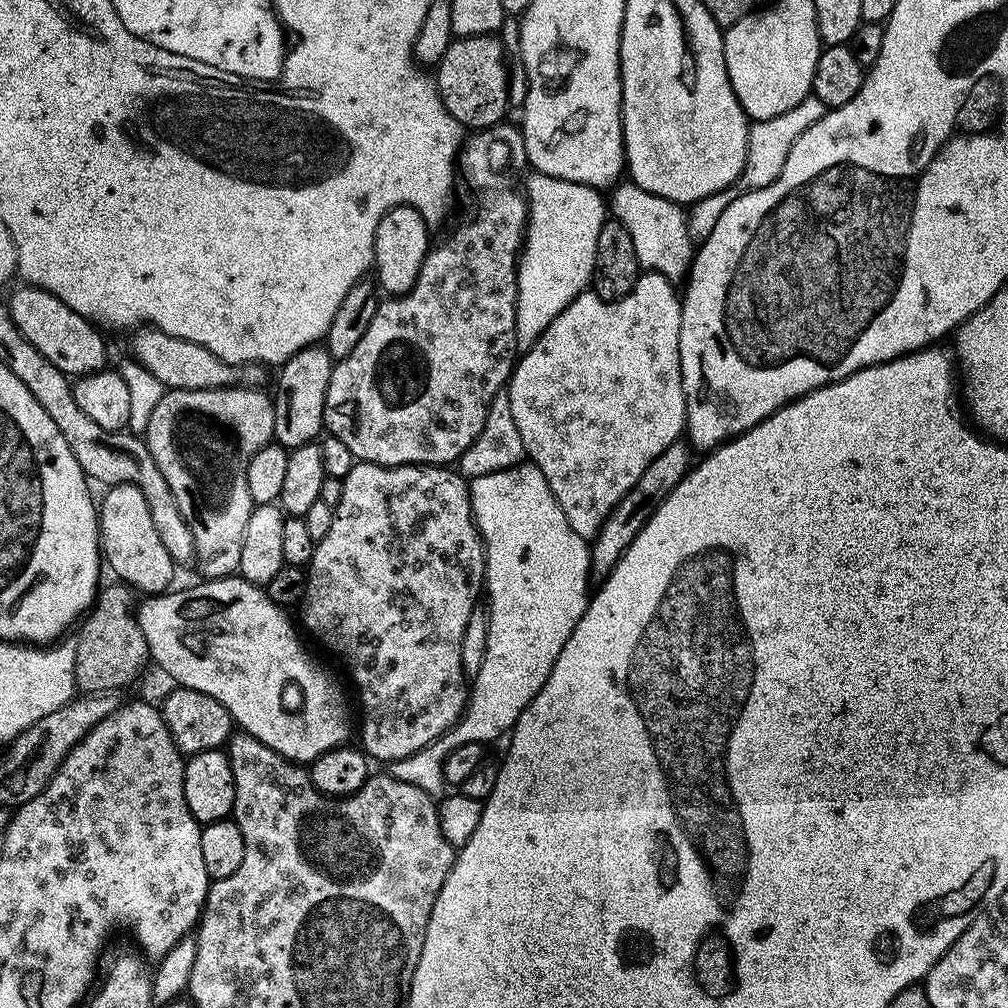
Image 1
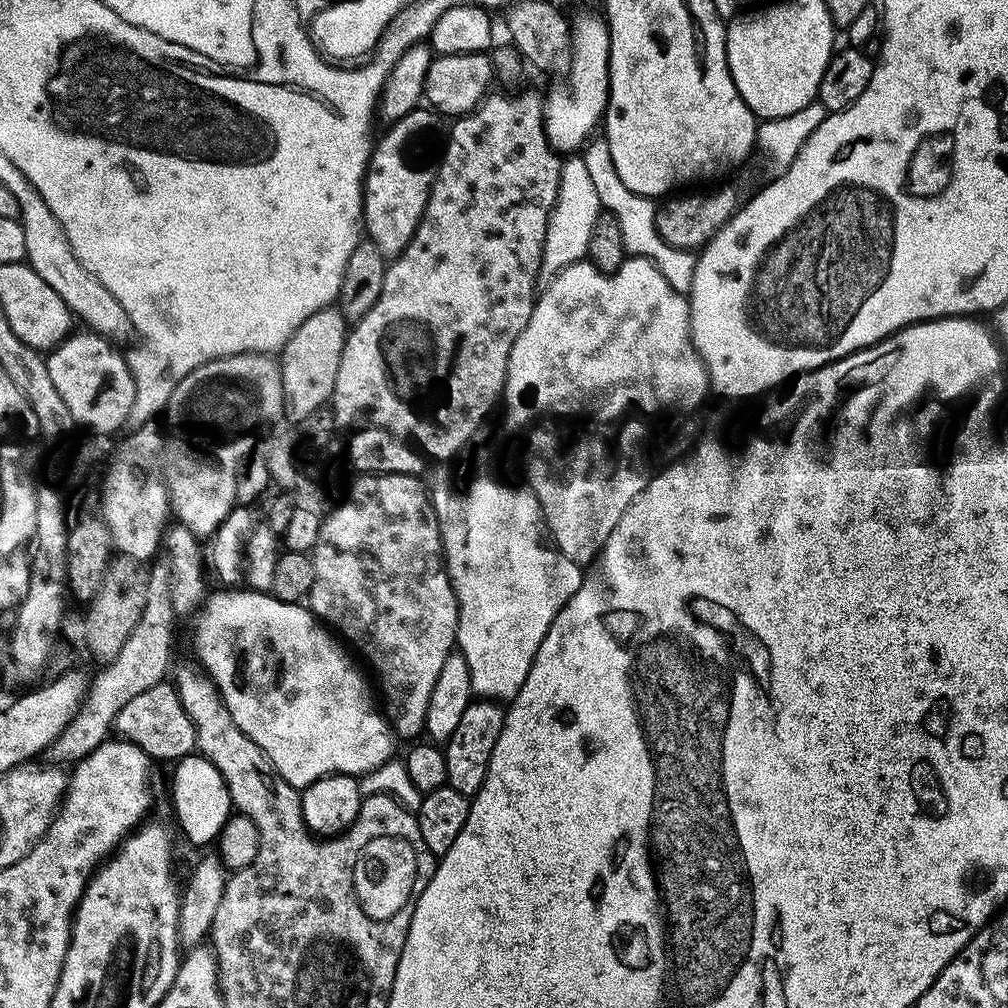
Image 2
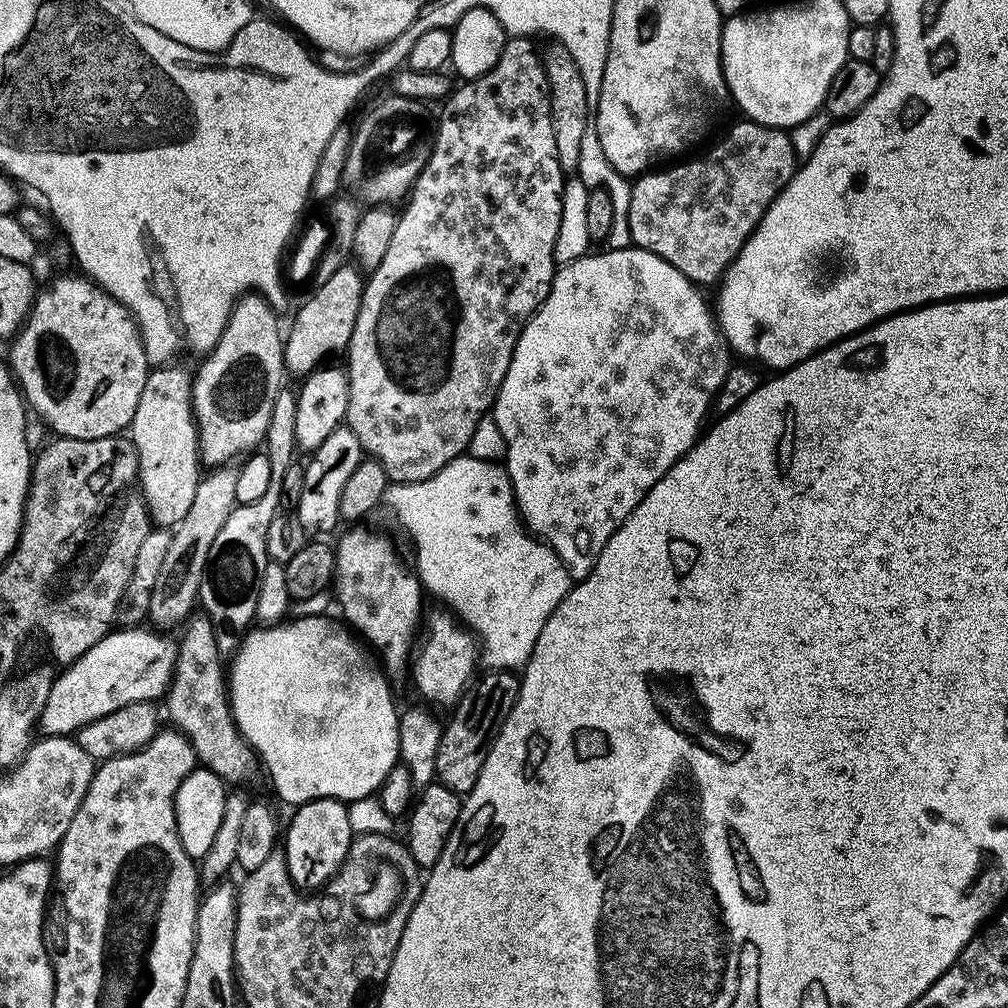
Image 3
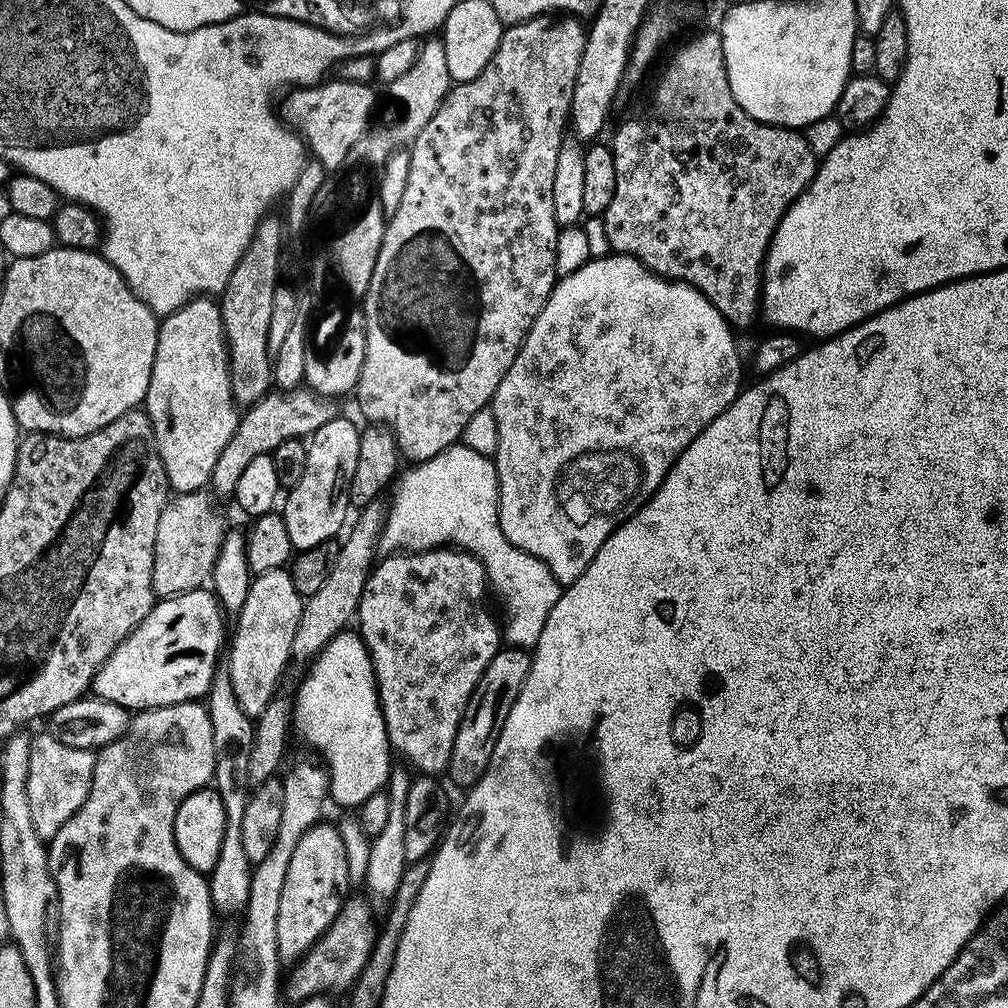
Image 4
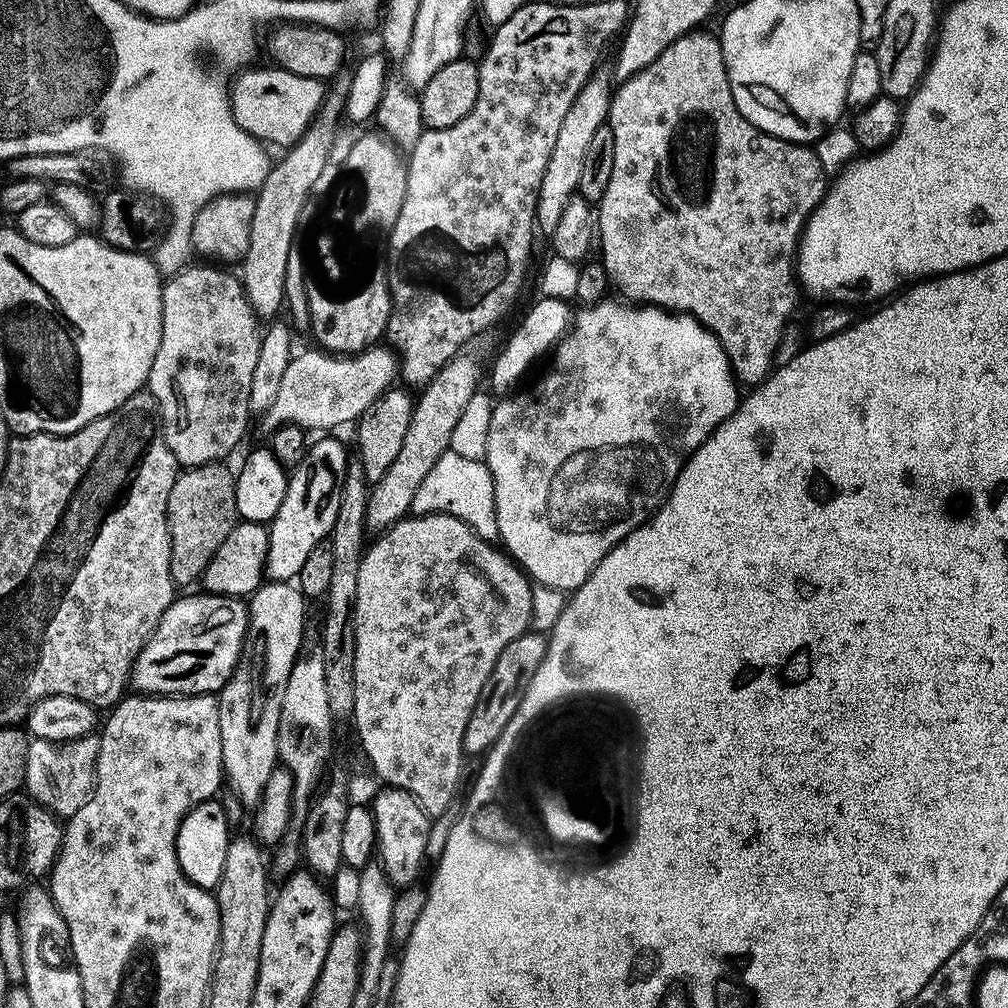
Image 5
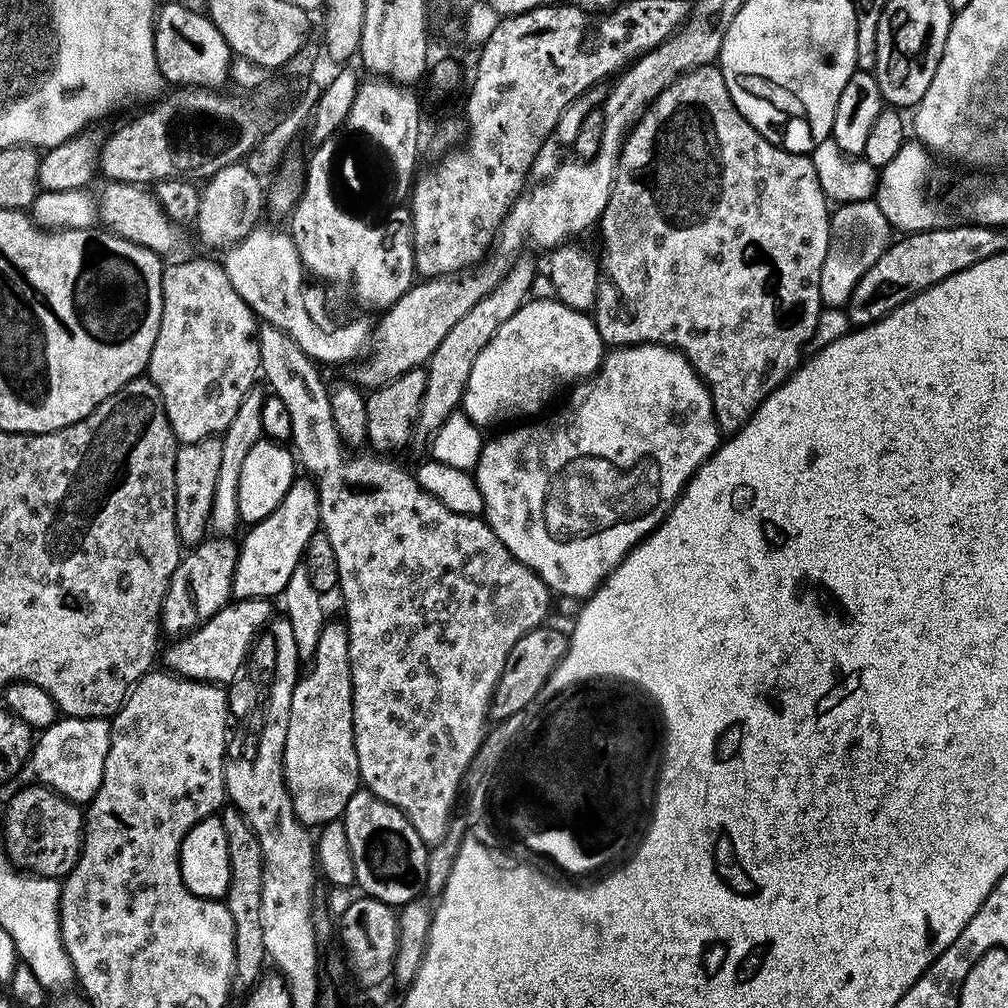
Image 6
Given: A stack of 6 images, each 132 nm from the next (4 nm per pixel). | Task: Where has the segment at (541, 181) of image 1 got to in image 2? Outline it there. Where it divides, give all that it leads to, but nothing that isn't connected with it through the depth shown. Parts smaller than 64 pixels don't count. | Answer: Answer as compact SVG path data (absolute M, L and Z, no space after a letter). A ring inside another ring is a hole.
M569 155L561 163L556 205L548 214L544 261L540 267L541 277L554 277L566 266L576 264L587 257L590 246L590 229L594 226L594 218L598 218L601 211L598 193L594 190L593 181L586 170L583 155Z

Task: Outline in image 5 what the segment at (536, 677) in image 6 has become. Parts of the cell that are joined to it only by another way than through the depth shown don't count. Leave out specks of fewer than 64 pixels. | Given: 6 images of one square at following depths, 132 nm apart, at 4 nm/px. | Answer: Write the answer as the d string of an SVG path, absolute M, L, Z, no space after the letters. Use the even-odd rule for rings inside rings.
M529 630L509 642L506 650L498 654L498 662L494 662L494 670L490 670L490 678L486 678L486 686L482 686L482 694L478 694L478 702L474 710L470 710L470 722L466 722L466 734L462 734L462 750L465 757L483 757L490 751L498 738L502 738L502 730L510 722L510 718L518 710L542 658L546 658L548 636L543 632Z

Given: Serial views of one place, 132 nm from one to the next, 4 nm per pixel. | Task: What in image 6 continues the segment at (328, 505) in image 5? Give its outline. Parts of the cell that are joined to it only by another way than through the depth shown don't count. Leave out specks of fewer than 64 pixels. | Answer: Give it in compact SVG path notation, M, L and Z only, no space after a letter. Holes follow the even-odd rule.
M308 478L292 481L286 498L266 518L247 529L248 533L238 544L236 569L232 579L232 595L236 600L276 598L284 591L290 574L301 567L306 542L320 528L320 507L315 483Z

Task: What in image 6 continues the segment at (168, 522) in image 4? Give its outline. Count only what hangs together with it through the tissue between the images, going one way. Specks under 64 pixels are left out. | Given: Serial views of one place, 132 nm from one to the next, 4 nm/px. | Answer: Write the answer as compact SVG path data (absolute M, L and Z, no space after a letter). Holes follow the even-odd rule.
M207 436L198 442L180 444L177 447L174 462L174 518L181 545L195 546L205 539L210 528L208 519L214 506L214 486L218 483L218 469L221 466L220 436Z

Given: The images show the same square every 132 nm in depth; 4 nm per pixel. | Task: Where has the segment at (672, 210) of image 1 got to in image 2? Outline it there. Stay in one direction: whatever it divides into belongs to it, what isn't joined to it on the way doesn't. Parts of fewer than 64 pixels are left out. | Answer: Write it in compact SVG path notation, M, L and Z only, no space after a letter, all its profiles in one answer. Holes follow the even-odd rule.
M602 136L589 139L582 155L586 170L593 181L594 190L598 193L601 207L615 214L622 229L623 248L627 255L640 256L652 261L659 272L674 287L676 293L685 296L693 288L694 270L696 269L697 255L691 249L670 246L662 239L657 229L657 205L647 196L636 195L622 182L614 169L613 159L610 158L610 148L607 140Z

